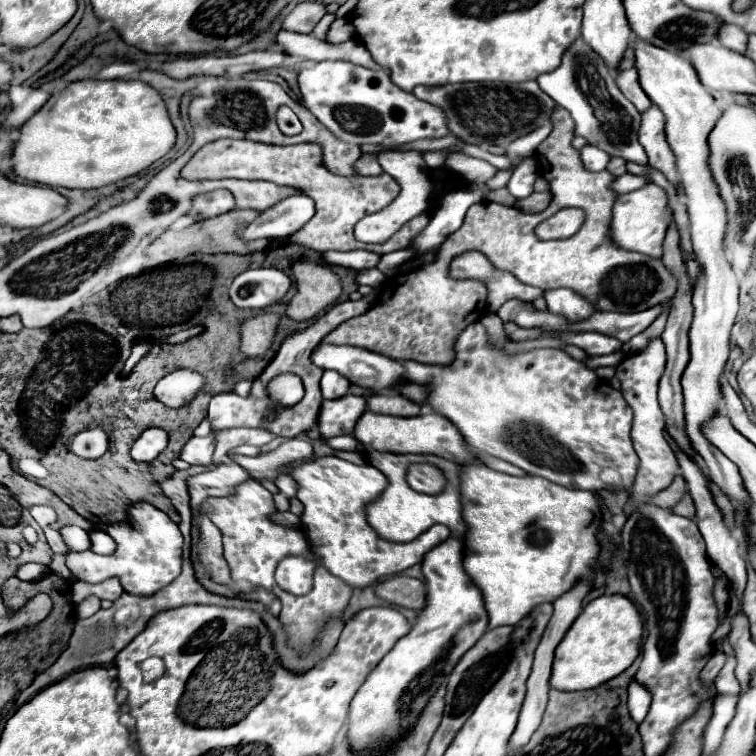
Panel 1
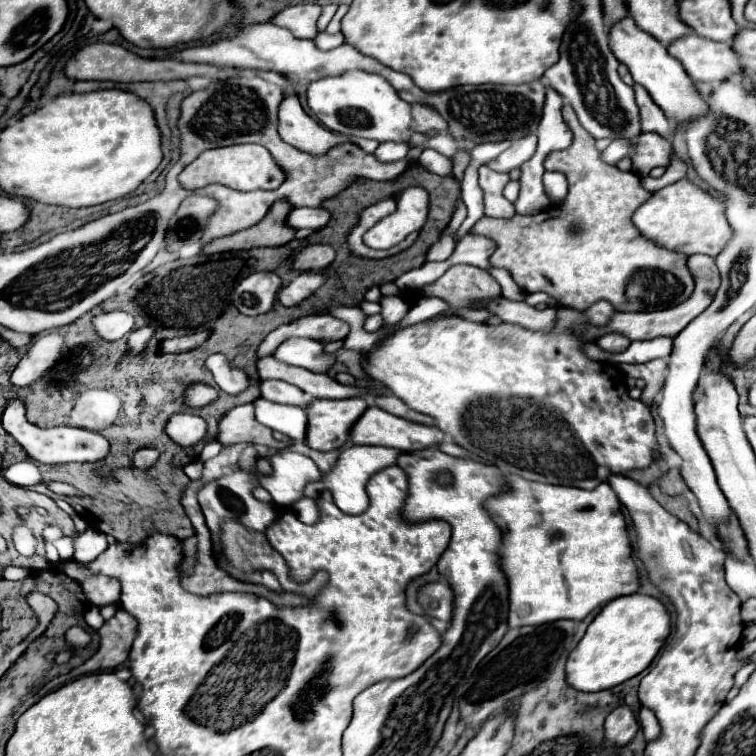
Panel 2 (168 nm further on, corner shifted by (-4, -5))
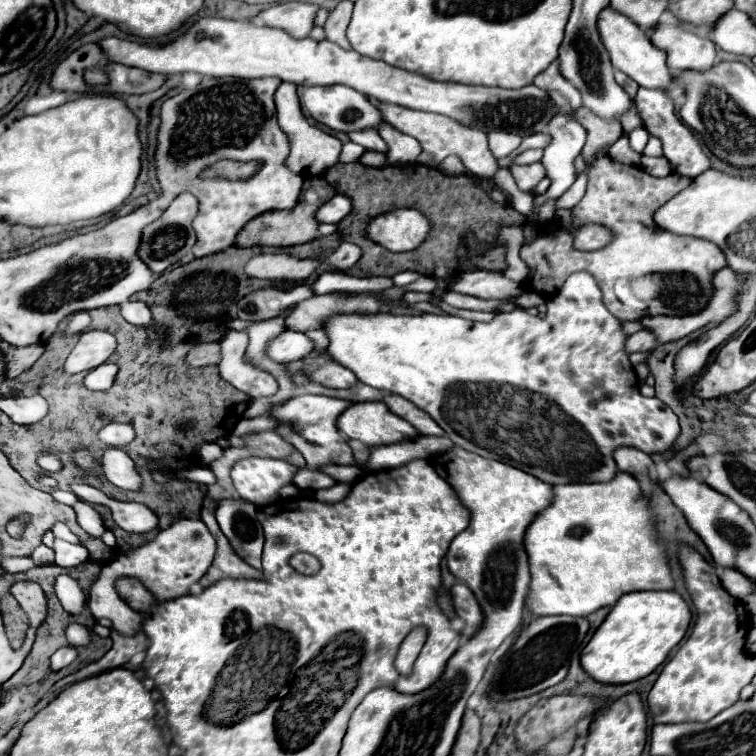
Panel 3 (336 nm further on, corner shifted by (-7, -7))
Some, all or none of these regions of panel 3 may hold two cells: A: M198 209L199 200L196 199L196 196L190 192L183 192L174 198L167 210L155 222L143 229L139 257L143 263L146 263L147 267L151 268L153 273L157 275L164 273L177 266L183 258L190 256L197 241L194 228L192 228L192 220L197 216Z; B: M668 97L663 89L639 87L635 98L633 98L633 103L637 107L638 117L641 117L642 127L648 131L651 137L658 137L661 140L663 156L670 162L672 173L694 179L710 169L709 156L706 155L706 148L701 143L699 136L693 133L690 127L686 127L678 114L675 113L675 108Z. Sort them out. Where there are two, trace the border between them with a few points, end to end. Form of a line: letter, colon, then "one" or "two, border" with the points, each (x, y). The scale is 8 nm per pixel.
A: one
B: one

